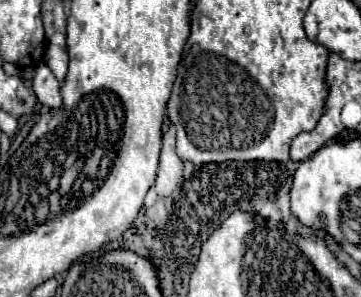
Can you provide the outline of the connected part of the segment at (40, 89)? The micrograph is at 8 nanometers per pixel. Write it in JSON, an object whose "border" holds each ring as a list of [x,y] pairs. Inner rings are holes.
{"border":[[[39,65],[35,69],[35,77],[33,77],[33,93],[37,95],[39,103],[47,105],[47,107],[61,107],[61,95],[59,95],[59,81],[55,79],[55,75],[51,73],[51,69],[47,65]]]}

